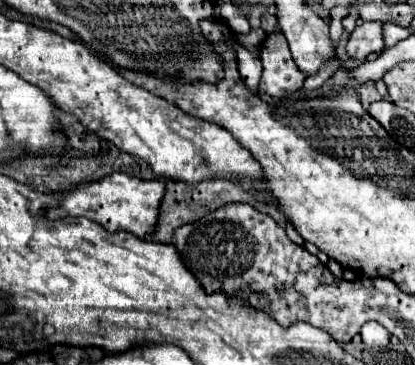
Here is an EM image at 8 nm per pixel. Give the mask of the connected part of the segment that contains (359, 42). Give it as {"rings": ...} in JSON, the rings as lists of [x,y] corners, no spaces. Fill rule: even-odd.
{"rings":[[[365,21],[355,27],[349,37],[347,53],[361,61],[373,51],[383,51],[383,23],[381,21]]]}

